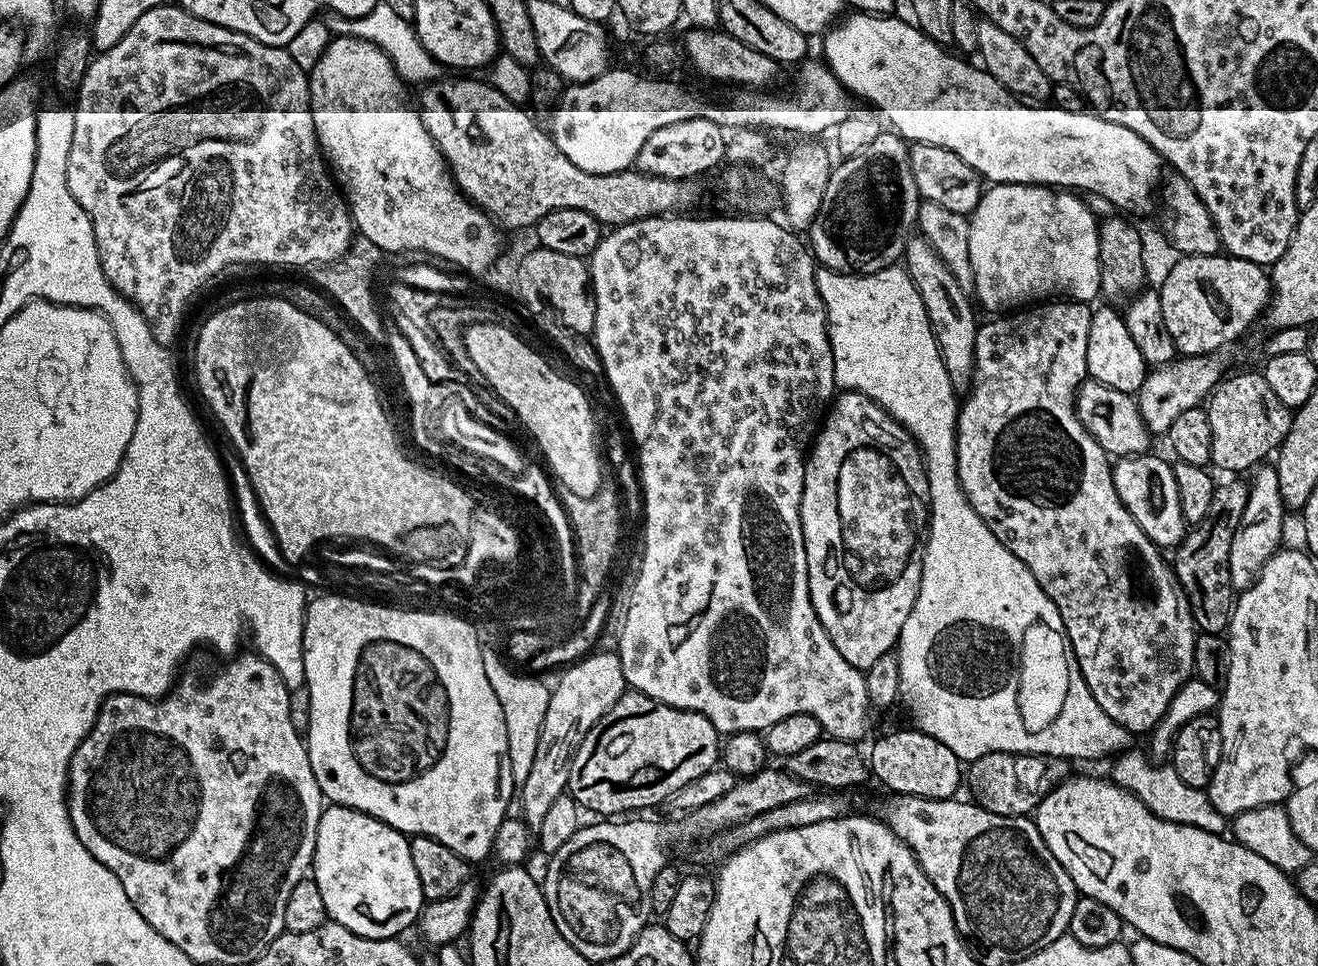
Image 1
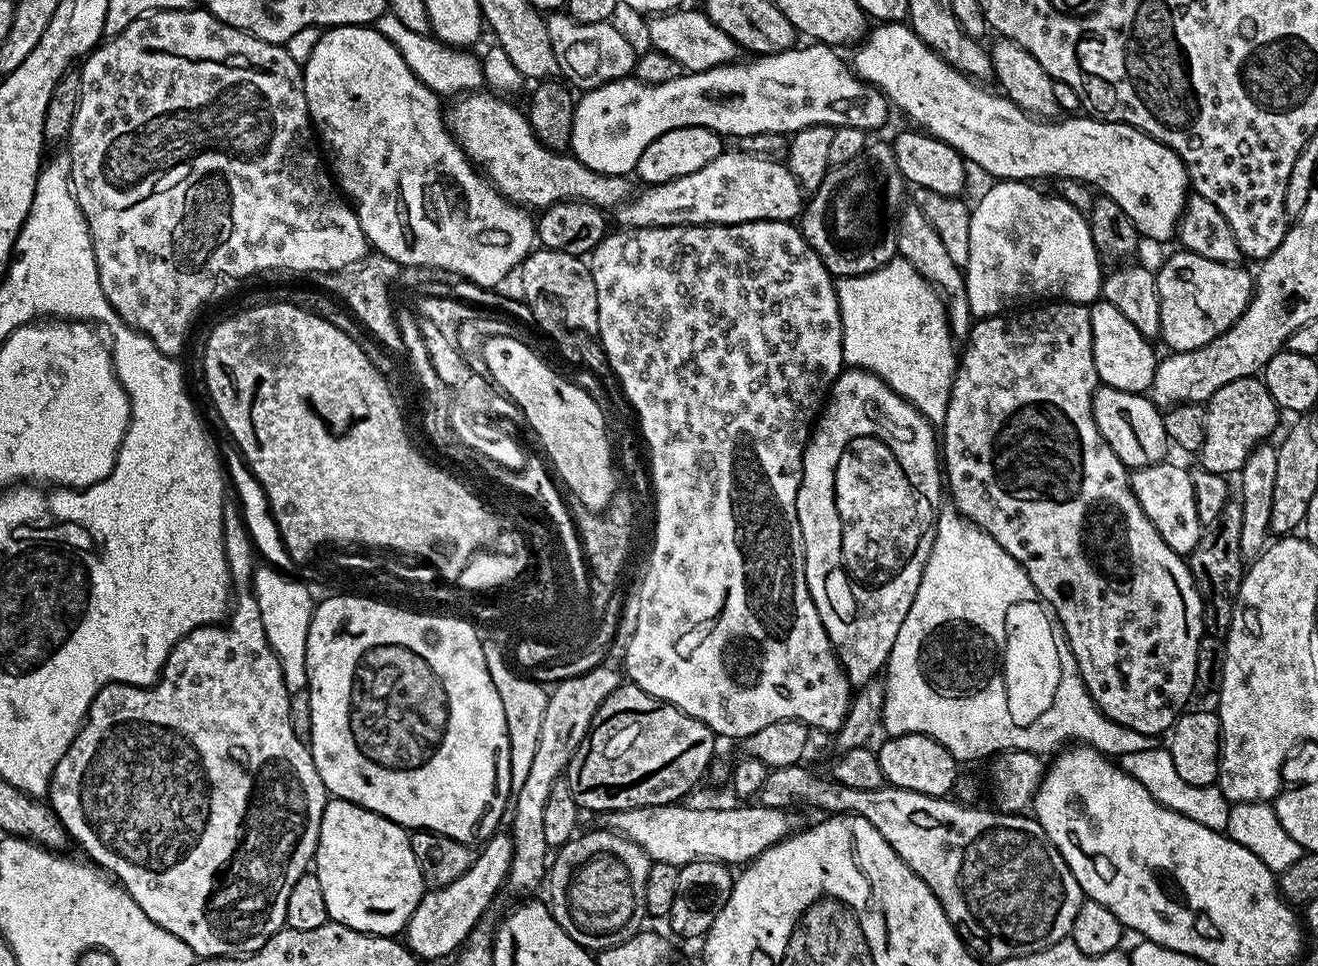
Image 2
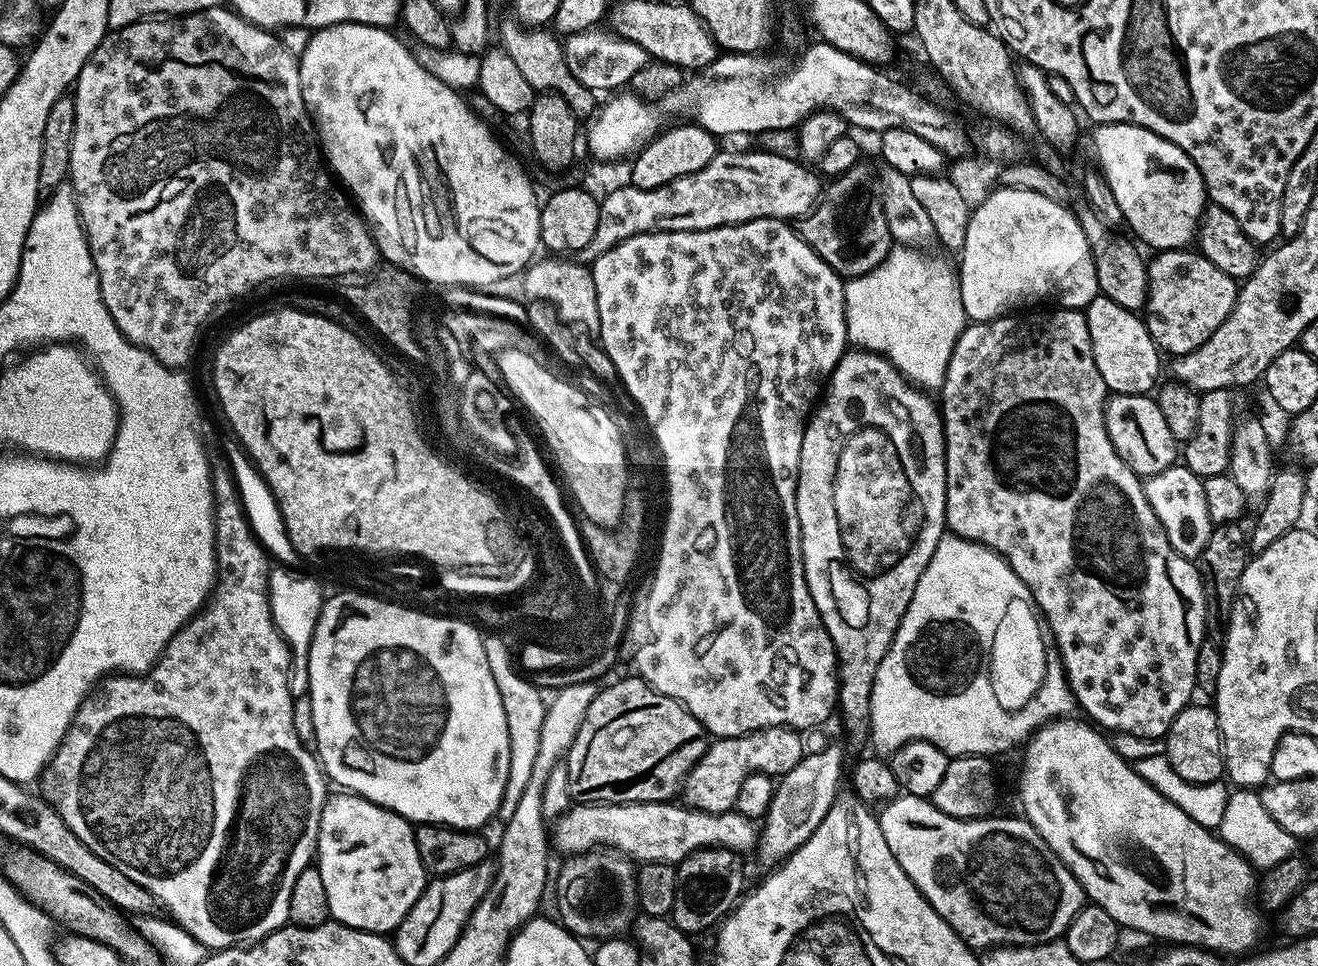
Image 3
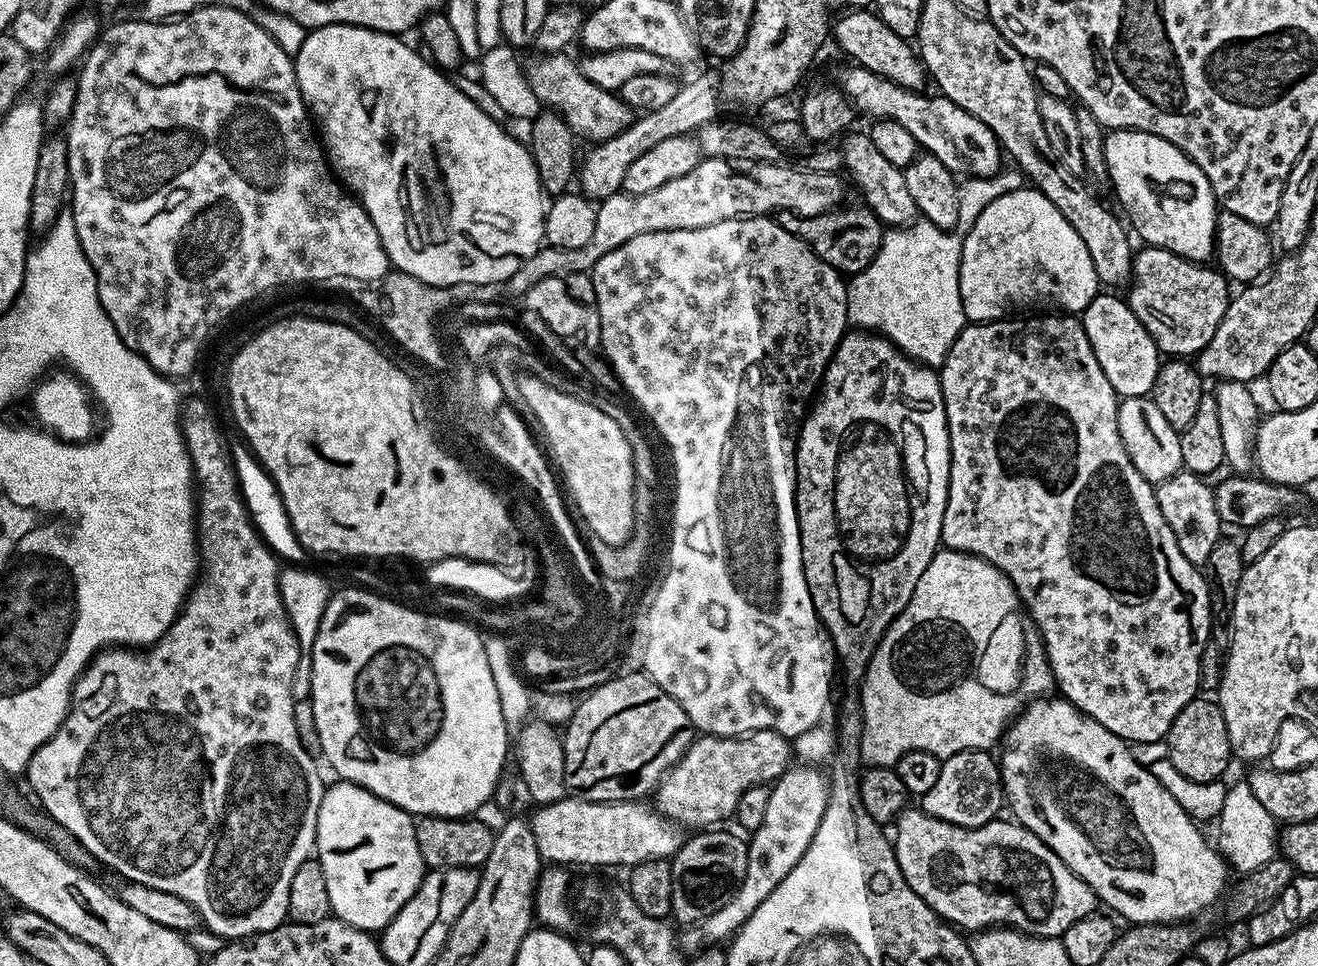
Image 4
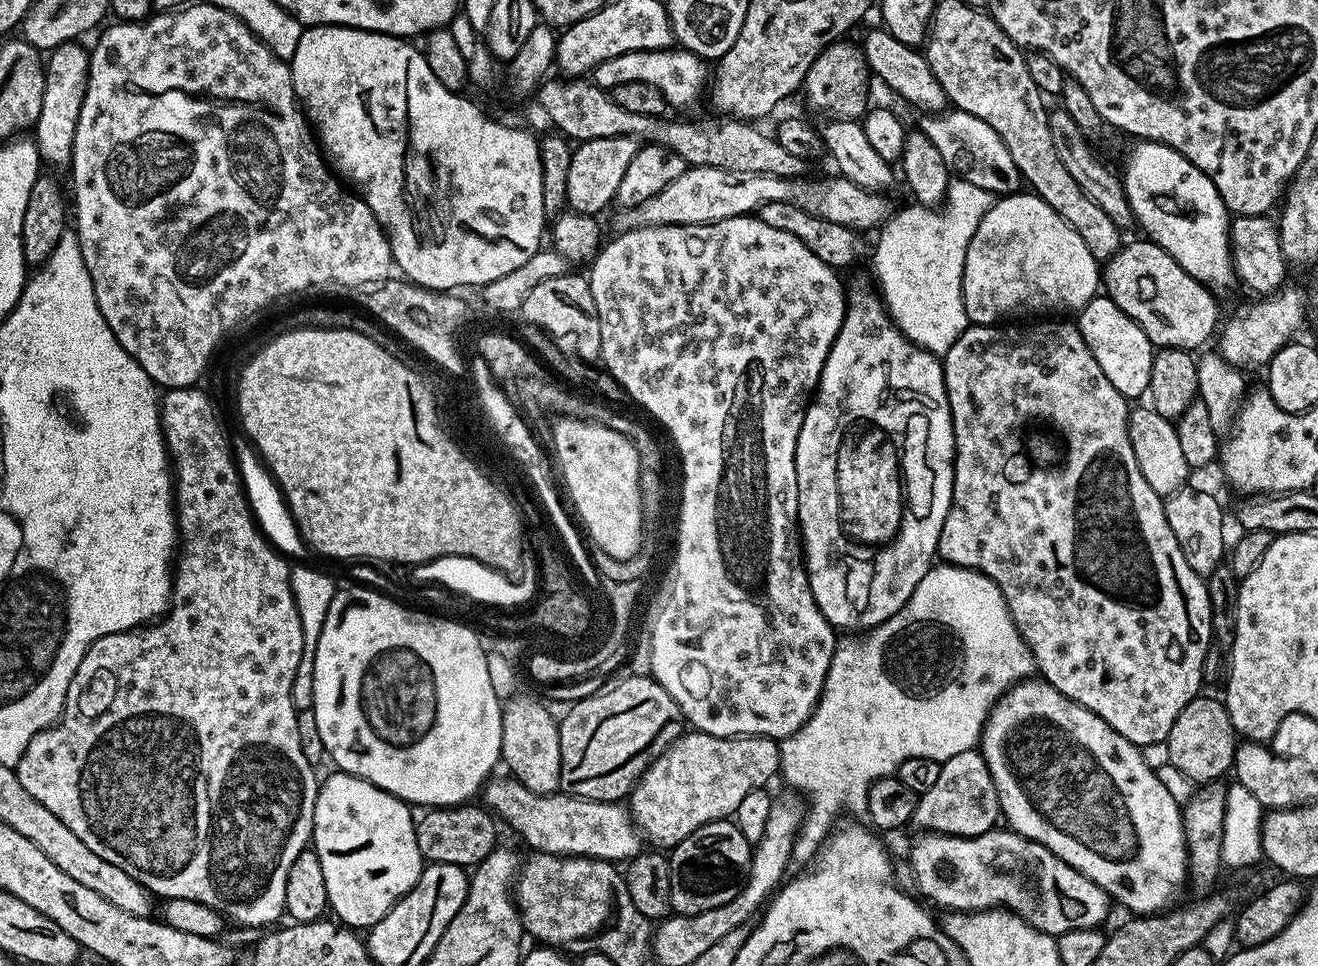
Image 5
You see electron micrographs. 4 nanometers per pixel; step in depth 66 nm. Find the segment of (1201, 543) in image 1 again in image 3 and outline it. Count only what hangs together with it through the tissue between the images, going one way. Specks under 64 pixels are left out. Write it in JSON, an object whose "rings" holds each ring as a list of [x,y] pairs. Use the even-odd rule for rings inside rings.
{"rings":[[[1236,522],[1215,525],[1210,534],[1210,542],[1206,542],[1206,550],[1202,550],[1198,561],[1200,581],[1204,584],[1204,631],[1207,639],[1219,645],[1223,645],[1228,636],[1236,591],[1240,585],[1242,570],[1250,559],[1248,536],[1240,526]]]}

